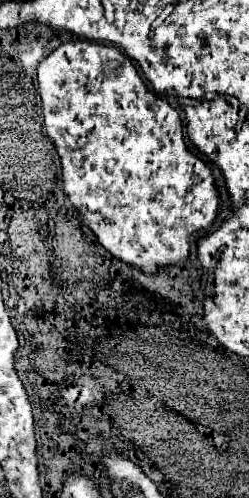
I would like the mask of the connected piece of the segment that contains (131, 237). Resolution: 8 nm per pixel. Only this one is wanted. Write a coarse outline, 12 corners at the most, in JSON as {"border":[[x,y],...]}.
{"border":[[115,46],[37,68],[63,190],[151,276],[219,216],[175,108]]}

